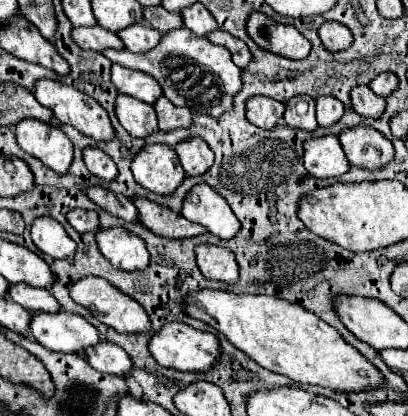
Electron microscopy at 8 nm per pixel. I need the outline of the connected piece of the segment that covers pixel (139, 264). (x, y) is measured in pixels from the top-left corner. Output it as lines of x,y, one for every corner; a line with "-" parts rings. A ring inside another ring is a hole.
109,228
97,232
99,252
115,266
125,272
145,270
149,266
149,252
143,240
123,228

